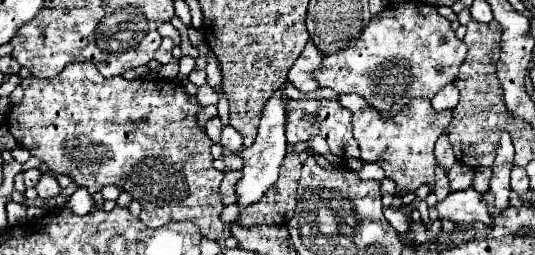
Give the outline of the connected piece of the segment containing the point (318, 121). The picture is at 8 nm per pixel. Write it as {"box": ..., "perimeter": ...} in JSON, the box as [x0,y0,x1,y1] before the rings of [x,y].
{"box":[285,100,361,158],"perimeter":[[[289,100],[285,104],[287,112],[287,122],[285,122],[285,136],[287,144],[297,144],[297,142],[307,142],[313,136],[321,136],[329,144],[329,152],[335,156],[343,158],[361,158],[359,156],[359,146],[353,138],[353,124],[351,124],[351,114],[345,110],[337,100]]]}

